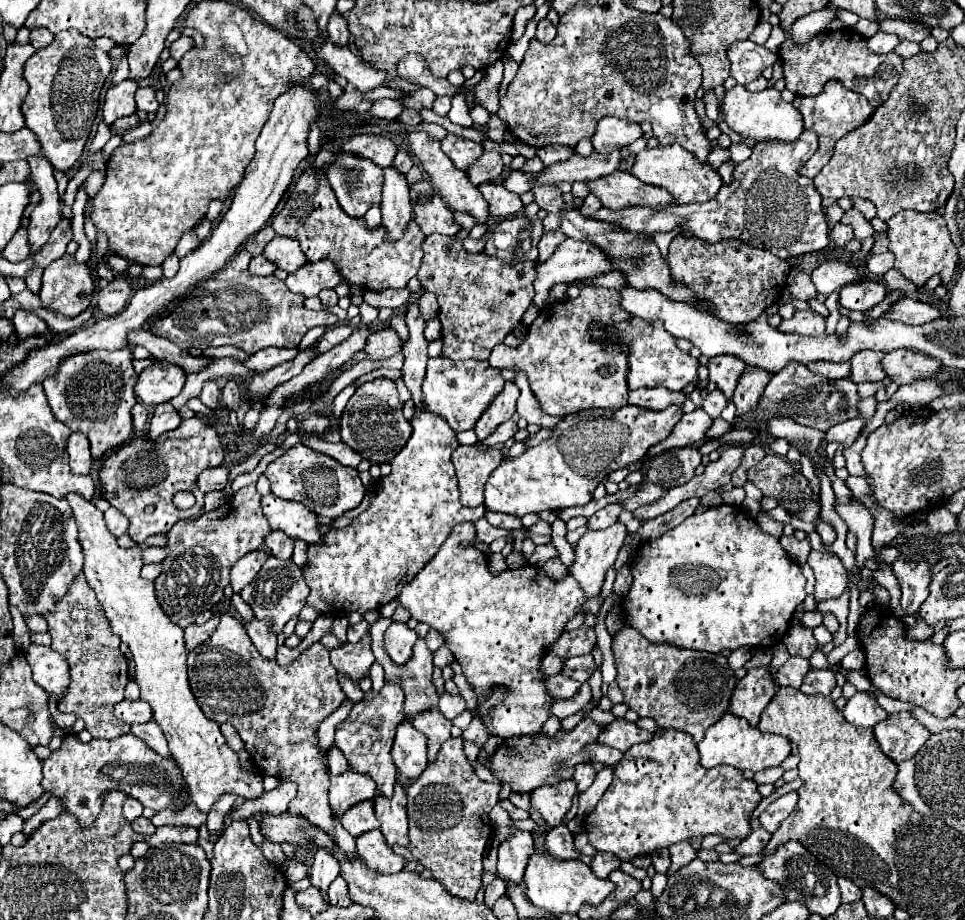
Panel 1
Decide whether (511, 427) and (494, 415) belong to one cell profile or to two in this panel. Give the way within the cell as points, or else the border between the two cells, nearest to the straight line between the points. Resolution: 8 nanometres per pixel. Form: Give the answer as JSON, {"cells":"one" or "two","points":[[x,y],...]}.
{"cells":"two","points":[[480,440],[493,433],[500,423],[509,421],[512,418]]}

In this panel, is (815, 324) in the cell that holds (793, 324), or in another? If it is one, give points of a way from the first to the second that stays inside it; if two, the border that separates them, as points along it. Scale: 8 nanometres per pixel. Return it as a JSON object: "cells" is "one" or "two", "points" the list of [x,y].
{"cells":"one","points":[[804,323]]}

